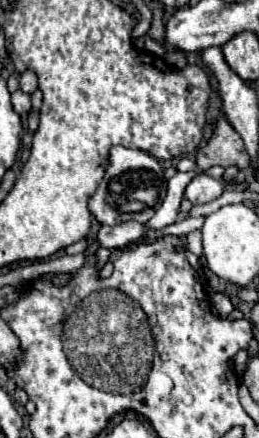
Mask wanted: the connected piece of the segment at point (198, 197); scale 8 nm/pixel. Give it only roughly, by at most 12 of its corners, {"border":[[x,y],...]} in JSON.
{"border":[[201,172],[187,186],[185,198],[207,204],[225,192],[225,178]]}

